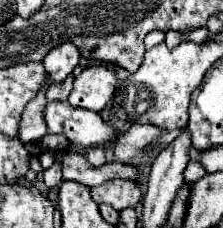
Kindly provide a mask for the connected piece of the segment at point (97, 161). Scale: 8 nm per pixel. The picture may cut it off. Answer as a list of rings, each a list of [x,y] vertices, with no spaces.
[[[91,147],[91,149],[87,149],[87,159],[95,167],[99,167],[99,165],[103,165],[107,161],[107,149],[105,147]]]

